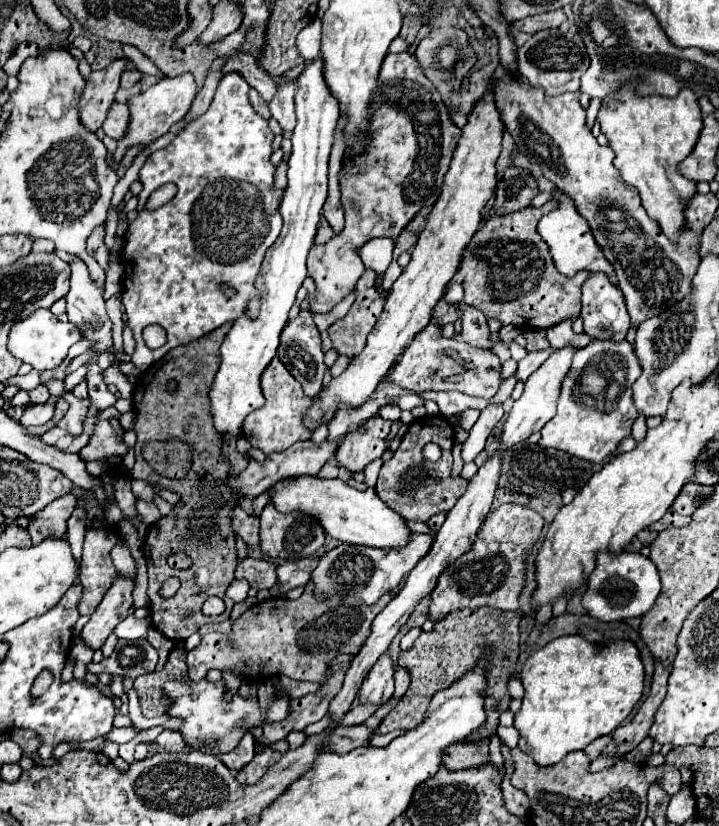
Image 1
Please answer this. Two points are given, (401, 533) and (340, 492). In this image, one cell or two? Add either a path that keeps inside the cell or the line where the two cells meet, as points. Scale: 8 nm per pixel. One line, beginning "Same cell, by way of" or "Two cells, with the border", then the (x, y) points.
Same cell, by way of (369, 519)

